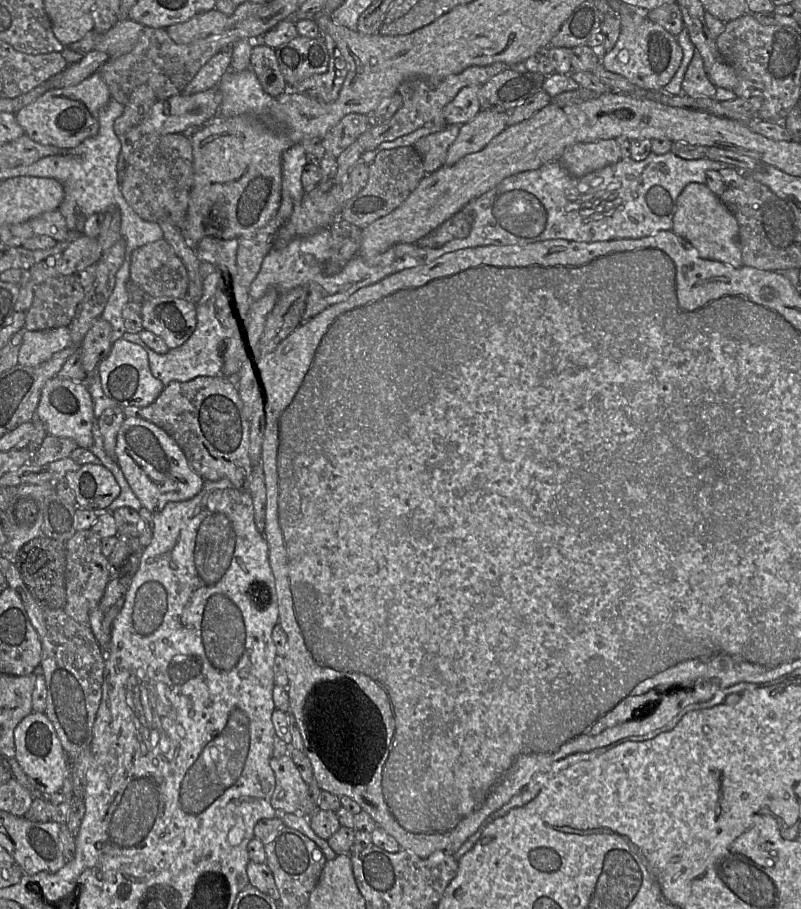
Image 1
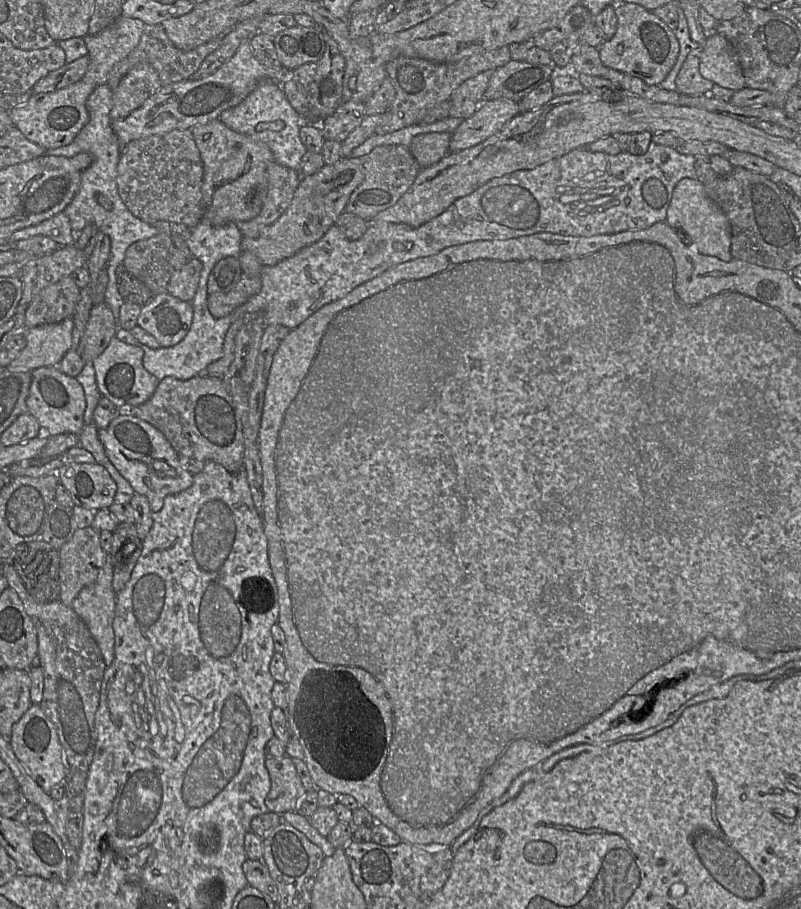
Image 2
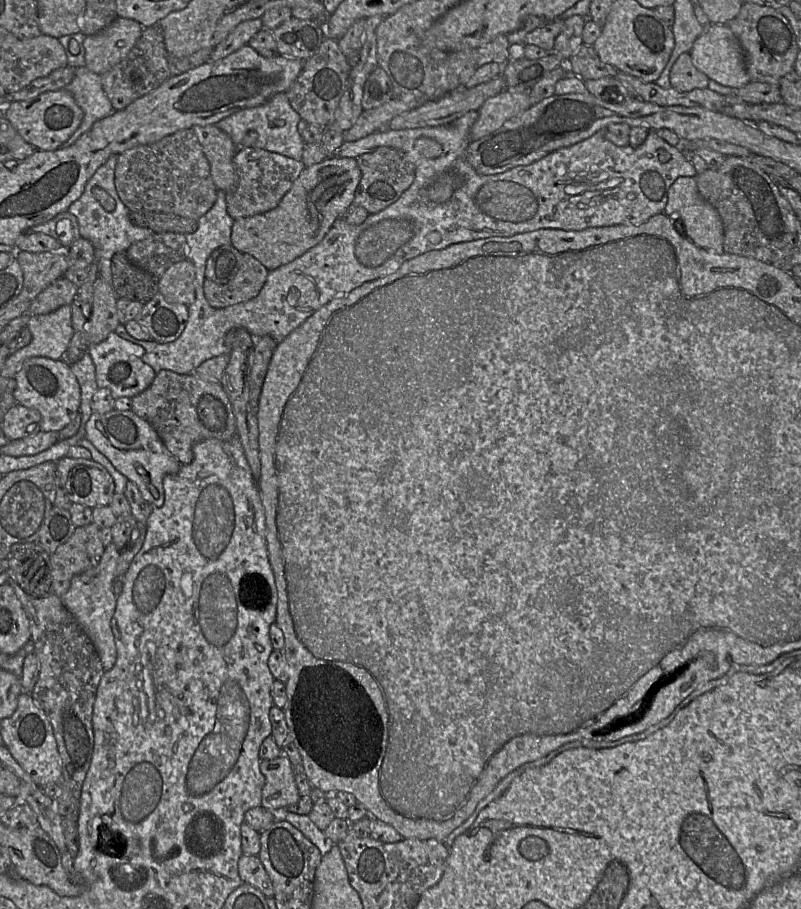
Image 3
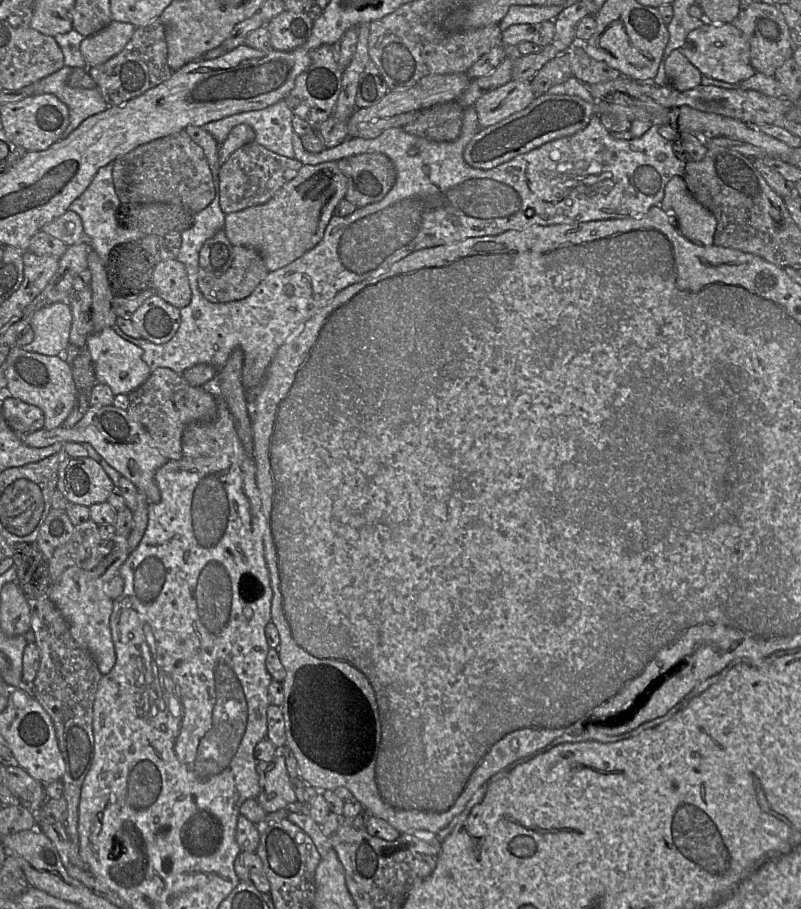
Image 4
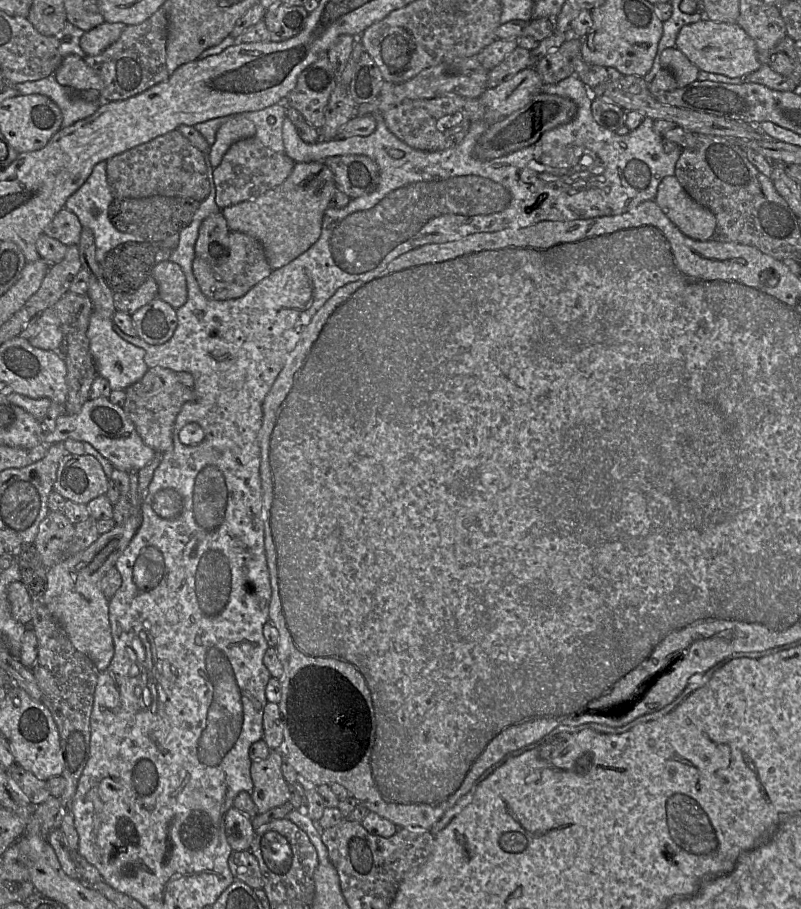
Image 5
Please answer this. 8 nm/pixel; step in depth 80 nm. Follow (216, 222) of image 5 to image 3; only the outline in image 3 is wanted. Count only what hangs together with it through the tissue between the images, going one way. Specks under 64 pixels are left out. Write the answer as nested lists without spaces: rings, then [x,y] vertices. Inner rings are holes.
[[[232,244],[215,249],[206,261],[205,277],[217,284],[226,284],[236,275],[242,253]]]

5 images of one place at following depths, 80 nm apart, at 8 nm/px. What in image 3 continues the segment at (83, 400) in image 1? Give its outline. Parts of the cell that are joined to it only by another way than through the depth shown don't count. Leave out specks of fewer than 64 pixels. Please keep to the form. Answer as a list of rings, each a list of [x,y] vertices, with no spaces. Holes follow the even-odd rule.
[[[45,357],[27,359],[14,376],[16,388],[14,398],[16,403],[30,409],[36,409],[42,418],[41,430],[44,432],[59,432],[65,428],[79,412],[81,392],[76,377],[70,366],[60,360]]]

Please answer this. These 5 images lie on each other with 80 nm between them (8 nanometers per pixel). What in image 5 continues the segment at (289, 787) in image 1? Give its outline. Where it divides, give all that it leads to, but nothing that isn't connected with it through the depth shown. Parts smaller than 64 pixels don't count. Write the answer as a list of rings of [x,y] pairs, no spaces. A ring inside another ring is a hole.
[[[271,750],[267,758],[253,761],[250,767],[253,789],[251,798],[259,814],[287,803],[290,799],[288,783],[282,774],[284,756]]]

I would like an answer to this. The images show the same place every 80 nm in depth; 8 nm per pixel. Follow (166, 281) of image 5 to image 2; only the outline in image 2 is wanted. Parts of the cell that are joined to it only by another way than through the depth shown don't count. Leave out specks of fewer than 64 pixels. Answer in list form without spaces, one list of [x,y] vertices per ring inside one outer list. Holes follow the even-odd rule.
[[[192,258],[175,272],[167,285],[167,293],[185,302],[191,302],[197,291],[202,263]]]

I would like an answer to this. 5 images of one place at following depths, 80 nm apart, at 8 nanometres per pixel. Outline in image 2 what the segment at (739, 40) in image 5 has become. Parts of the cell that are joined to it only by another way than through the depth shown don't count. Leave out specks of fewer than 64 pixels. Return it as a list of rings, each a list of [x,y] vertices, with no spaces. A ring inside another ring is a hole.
[[[708,33],[700,48],[699,72],[713,84],[734,92],[746,87],[737,53],[731,43],[720,33]]]

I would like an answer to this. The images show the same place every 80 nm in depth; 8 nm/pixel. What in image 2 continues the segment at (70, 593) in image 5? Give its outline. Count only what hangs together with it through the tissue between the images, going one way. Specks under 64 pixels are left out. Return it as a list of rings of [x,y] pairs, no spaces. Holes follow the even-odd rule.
[[[107,559],[95,583],[82,589],[71,607],[88,627],[101,651],[106,667],[114,659],[113,620],[116,593],[112,588],[112,579],[113,566]]]

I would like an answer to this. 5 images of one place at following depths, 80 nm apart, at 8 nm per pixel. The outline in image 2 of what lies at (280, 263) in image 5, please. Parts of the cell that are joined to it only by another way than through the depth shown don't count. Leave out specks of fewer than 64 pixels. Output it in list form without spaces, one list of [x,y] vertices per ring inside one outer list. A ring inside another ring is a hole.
[[[341,157],[313,175],[302,176],[286,211],[274,223],[261,229],[256,237],[242,236],[241,251],[251,252],[263,266],[273,266],[317,242],[336,223],[363,179],[359,159],[351,157]]]

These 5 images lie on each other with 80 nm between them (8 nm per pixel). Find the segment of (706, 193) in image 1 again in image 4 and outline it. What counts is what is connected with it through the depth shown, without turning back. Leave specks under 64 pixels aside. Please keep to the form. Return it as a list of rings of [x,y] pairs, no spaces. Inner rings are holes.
[[[672,177],[665,186],[659,206],[668,215],[674,215],[679,231],[697,245],[712,245],[716,231],[715,216],[690,193],[685,180]]]

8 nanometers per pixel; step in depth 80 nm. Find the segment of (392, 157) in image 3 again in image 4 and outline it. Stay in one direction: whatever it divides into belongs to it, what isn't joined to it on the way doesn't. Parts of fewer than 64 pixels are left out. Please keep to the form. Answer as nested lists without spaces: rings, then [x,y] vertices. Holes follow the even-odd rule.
[[[363,153],[337,161],[347,178],[345,198],[357,207],[384,199],[396,182],[396,170],[388,156],[382,153]]]

